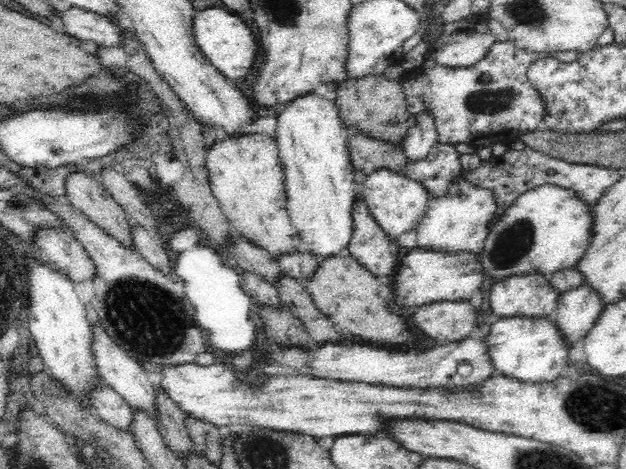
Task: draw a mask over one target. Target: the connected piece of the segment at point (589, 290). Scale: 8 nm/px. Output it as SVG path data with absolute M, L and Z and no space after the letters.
M588 283L572 287L560 295L559 306L553 317L568 345L574 346L578 340L588 335L606 306L600 292Z

